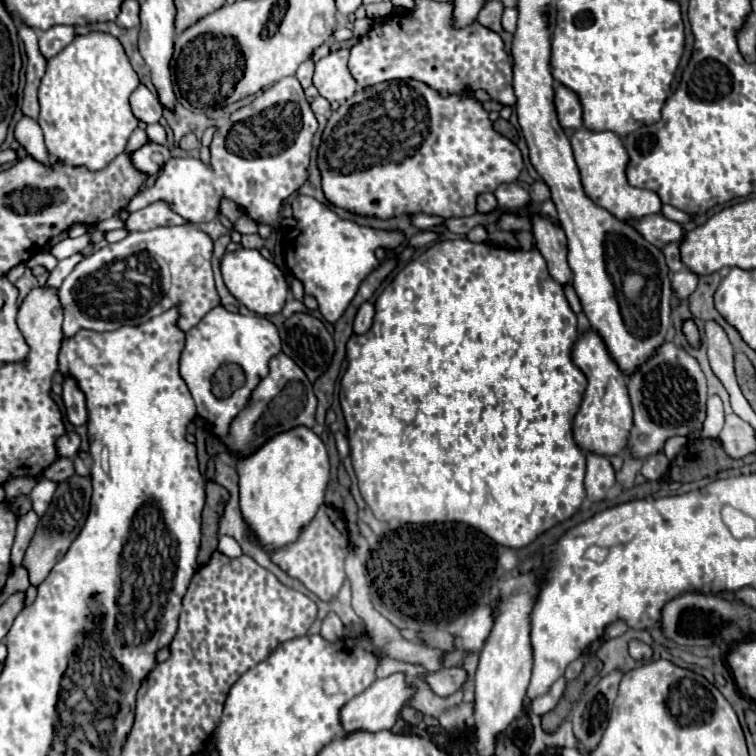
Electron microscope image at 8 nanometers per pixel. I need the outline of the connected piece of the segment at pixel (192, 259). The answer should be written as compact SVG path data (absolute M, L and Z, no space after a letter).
M194 224L130 232L124 240L106 244L82 258L58 288L64 310L64 336L72 338L80 328L110 332L122 326L140 326L170 308L178 308L176 326L188 332L212 308L220 306L210 258L212 238Z

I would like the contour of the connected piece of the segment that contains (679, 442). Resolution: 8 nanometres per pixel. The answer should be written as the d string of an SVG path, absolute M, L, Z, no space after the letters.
M672 436L672 438L666 440L662 452L668 456L668 460L672 460L672 458L680 452L680 448L682 448L684 444L686 444L686 438L684 438L684 436Z

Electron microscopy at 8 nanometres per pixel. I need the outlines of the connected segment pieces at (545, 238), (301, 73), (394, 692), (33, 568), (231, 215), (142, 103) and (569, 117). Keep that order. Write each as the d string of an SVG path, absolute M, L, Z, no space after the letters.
M534 218L534 238L536 238L536 246L538 246L540 254L548 262L550 276L556 282L560 282L562 286L572 282L572 270L570 270L568 260L566 260L568 240L566 240L564 230L548 220Z
M310 56L310 58L306 58L306 60L300 64L300 68L296 70L296 76L298 76L302 88L308 88L308 86L312 84L312 74L314 74L314 60L312 60L312 56Z
M392 674L388 678L376 680L372 686L368 686L362 694L352 698L348 704L342 706L340 710L340 724L344 728L344 734L352 732L380 732L380 730L390 730L394 722L400 716L400 710L404 708L406 700L414 694L414 690L404 682L402 674Z
M74 474L68 480L58 484L54 498L52 498L46 514L40 518L36 534L34 534L34 538L26 550L26 556L24 556L24 566L30 572L32 584L40 584L48 576L48 572L54 568L54 564L60 562L62 556L68 552L72 540L80 534L80 530L88 518L88 512L90 512L90 496L92 496L90 476Z
M222 199L220 203L220 212L232 223L235 223L238 217L243 214L242 208L231 200Z
M140 84L130 94L130 106L134 116L146 124L154 124L162 118L162 108L160 102L156 100L156 94L152 94L144 84Z
M556 86L554 90L554 106L558 114L558 122L562 128L582 128L582 106L578 96L566 88L566 86Z

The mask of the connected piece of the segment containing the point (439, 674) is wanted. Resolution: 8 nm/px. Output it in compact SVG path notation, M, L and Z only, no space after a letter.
M442 668L442 670L436 670L436 672L428 672L424 676L424 682L438 696L450 696L456 690L460 690L464 678L466 678L466 672L462 668L450 668L450 670Z

